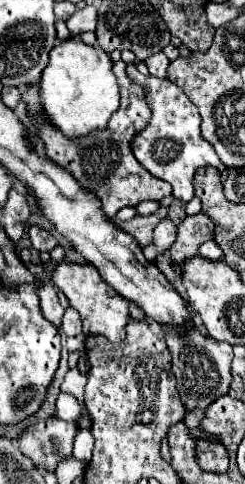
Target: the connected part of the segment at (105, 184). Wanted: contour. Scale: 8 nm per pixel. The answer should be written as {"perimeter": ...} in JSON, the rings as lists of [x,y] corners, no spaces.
{"perimeter":[[[124,61],[114,63],[114,75],[118,77],[120,85],[120,107],[114,117],[110,117],[110,125],[106,127],[106,131],[90,133],[90,137],[82,137],[82,141],[66,141],[66,137],[62,137],[58,129],[46,129],[46,125],[38,127],[42,129],[46,157],[62,169],[70,171],[84,189],[94,191],[102,203],[102,211],[110,219],[114,219],[122,207],[136,207],[142,201],[162,201],[166,195],[172,193],[170,185],[146,173],[146,169],[142,169],[142,165],[138,165],[138,161],[134,161],[134,155],[130,153],[130,143],[134,135],[140,133],[150,121],[150,107],[146,105],[146,97],[140,85],[130,81],[124,69]]]}

